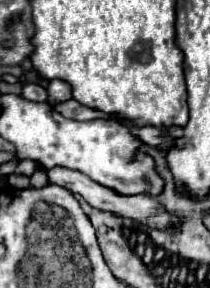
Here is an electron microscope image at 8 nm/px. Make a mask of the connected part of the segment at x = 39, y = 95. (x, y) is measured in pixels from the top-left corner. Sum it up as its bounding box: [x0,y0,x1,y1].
[23,84,47,102]

